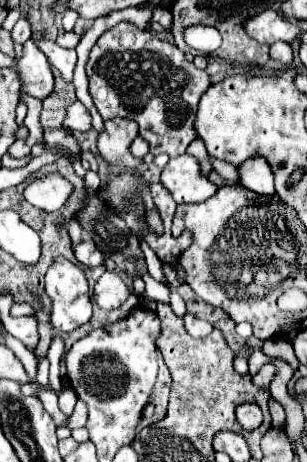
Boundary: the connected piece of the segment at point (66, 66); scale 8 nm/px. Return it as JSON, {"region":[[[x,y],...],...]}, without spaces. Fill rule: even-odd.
{"region":[[[37,33],[33,35],[35,43],[39,45],[39,49],[47,55],[49,63],[61,73],[63,81],[71,83],[73,81],[73,71],[75,71],[75,63],[77,63],[77,53],[75,49],[63,49],[59,45],[55,45],[55,41],[49,41],[49,39],[43,39],[39,37]]]}

